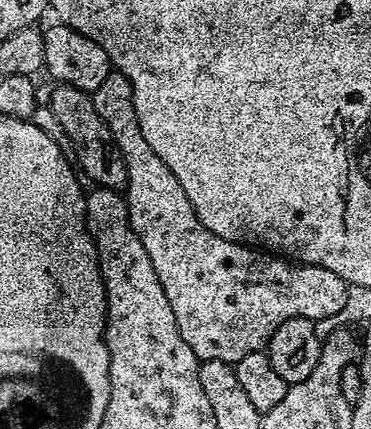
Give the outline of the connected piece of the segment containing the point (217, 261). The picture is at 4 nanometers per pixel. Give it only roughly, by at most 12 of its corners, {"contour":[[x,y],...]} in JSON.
{"contour":[[112,70],[90,93],[129,222],[199,361],[345,306],[320,264],[200,222]]}

